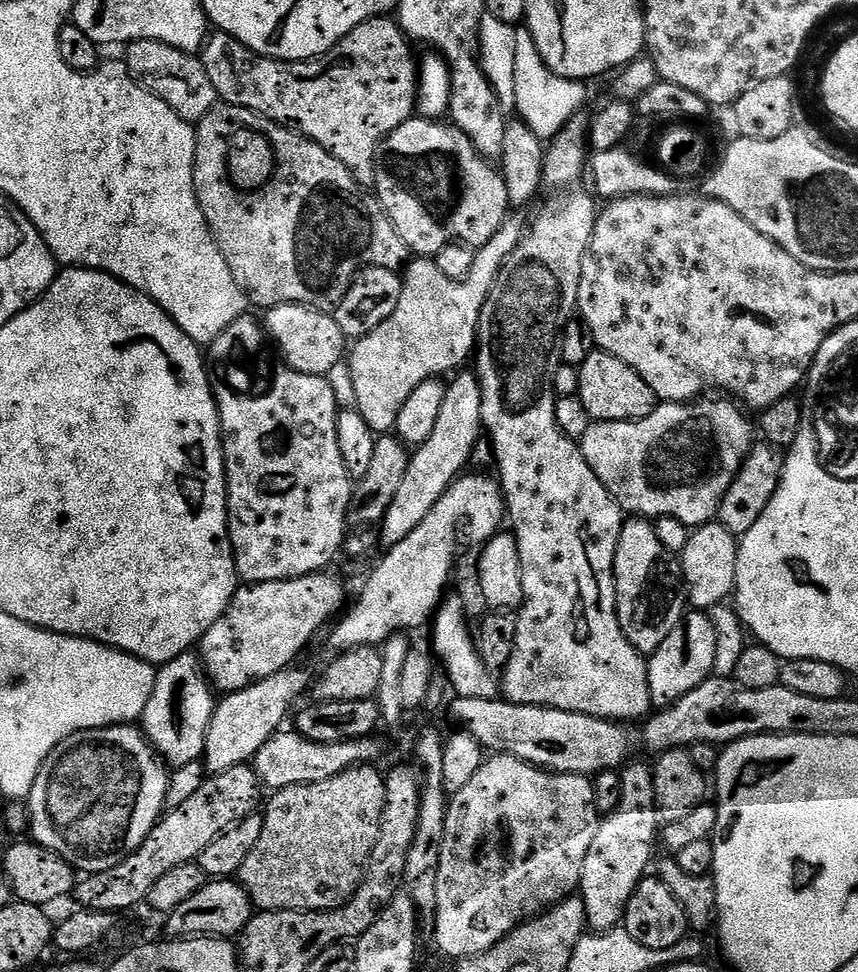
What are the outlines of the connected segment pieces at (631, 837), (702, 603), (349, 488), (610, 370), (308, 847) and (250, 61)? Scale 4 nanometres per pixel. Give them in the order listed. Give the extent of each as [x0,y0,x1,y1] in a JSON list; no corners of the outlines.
[[578,764,658,934],[679,524,738,610],[206,314,354,584],[578,350,658,421],[238,762,385,912],[202,16,418,190]]

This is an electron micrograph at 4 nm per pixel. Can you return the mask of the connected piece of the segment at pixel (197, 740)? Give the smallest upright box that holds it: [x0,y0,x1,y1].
[142,651,218,768]

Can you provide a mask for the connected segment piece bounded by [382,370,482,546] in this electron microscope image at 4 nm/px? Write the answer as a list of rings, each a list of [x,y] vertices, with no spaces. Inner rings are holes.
[[[472,370],[463,372],[456,374],[461,374],[461,376],[453,375],[451,377],[451,379],[453,378],[452,385],[450,383],[447,385],[442,410],[438,410],[438,422],[434,422],[434,434],[430,434],[430,438],[426,438],[426,442],[419,445],[411,453],[406,478],[402,478],[402,486],[398,486],[398,494],[394,494],[394,502],[390,502],[382,521],[382,529],[384,528],[382,540],[383,543],[385,540],[385,545],[391,546],[402,542],[402,538],[406,538],[406,534],[410,534],[410,530],[415,530],[418,522],[422,522],[422,518],[426,518],[426,514],[430,514],[430,510],[434,510],[438,498],[442,498],[442,494],[452,485],[453,480],[457,479],[467,469],[464,467],[470,464],[476,444],[482,440],[482,425],[480,423],[482,418],[482,390],[480,389],[480,377]]]

